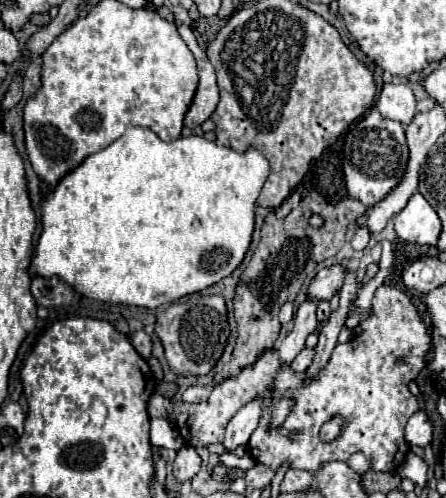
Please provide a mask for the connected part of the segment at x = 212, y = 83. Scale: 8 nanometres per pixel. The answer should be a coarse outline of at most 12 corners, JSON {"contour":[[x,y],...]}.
{"contour":[[178,23],[178,33],[194,53],[200,85],[184,125],[194,129],[212,117],[218,95],[214,67],[192,29]]}

